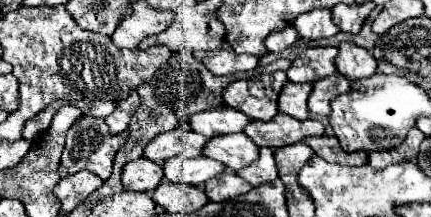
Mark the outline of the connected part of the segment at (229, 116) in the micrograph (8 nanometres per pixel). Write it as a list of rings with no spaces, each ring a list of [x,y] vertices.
[[[221,105],[219,109],[211,109],[205,113],[195,113],[189,119],[191,129],[209,139],[217,135],[225,135],[225,133],[239,133],[245,129],[247,123],[249,123],[247,115],[227,105]]]

